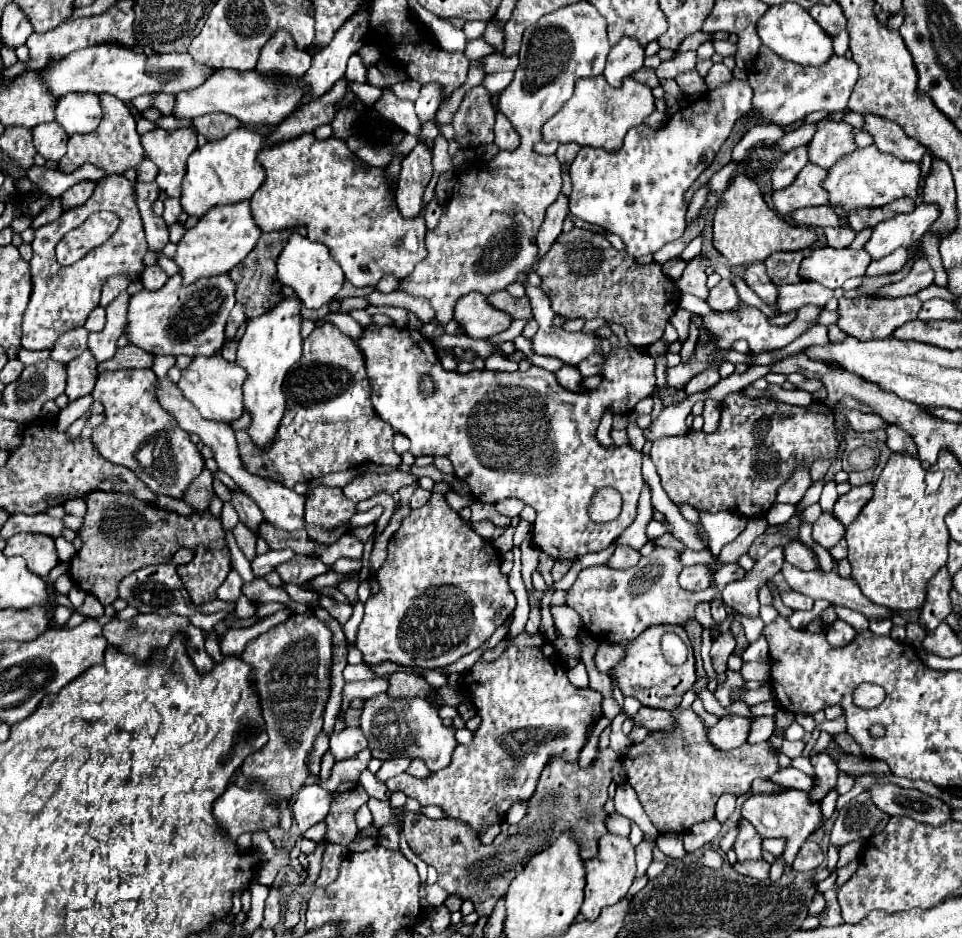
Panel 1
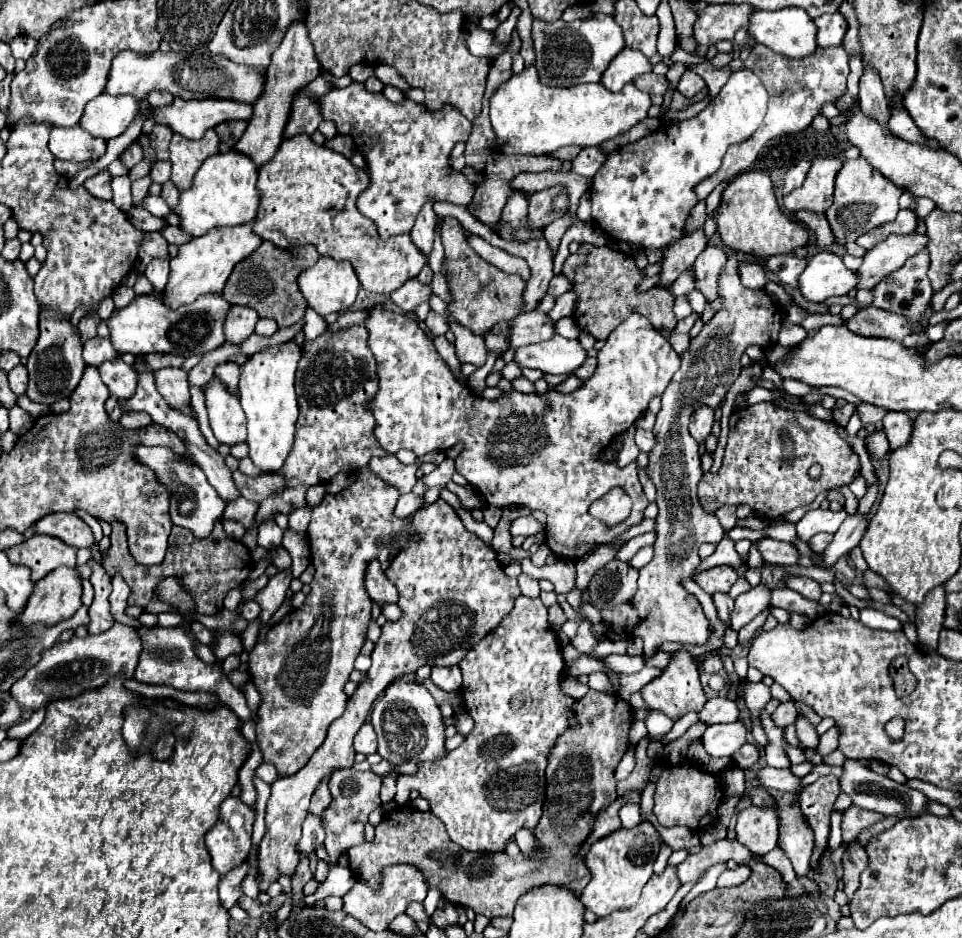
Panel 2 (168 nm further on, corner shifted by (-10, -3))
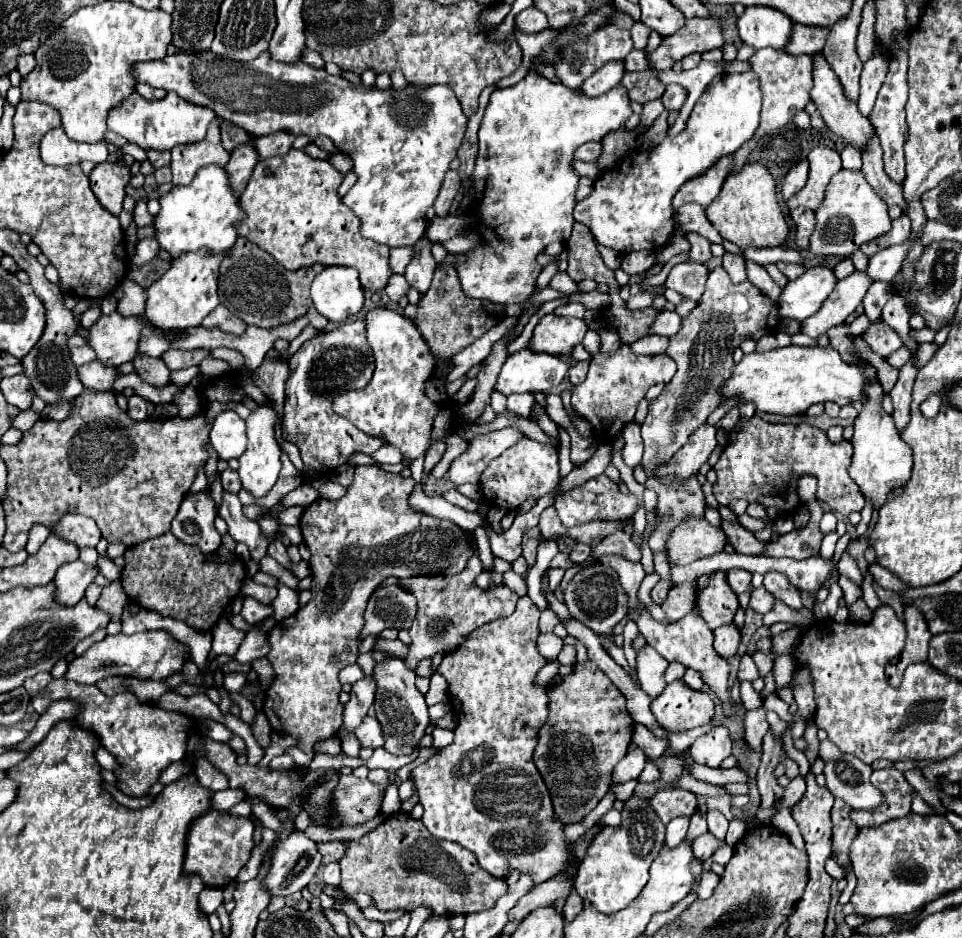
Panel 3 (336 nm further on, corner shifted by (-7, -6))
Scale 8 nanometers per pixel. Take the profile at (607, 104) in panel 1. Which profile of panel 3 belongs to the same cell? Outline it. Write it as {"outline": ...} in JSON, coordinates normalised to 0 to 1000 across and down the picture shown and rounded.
{"outline":[[[547,79],[536,92],[514,96],[509,111],[503,119],[499,139],[497,139],[497,166],[495,177],[489,186],[489,196],[493,200],[493,211],[484,226],[493,232],[489,245],[499,249],[499,262],[484,269],[484,277],[474,281],[480,309],[489,318],[507,320],[511,324],[543,324],[557,309],[557,296],[563,290],[563,284],[557,279],[557,273],[568,267],[576,256],[588,258],[595,247],[595,224],[599,220],[601,186],[595,183],[597,162],[611,149],[626,149],[632,141],[642,139],[655,126],[655,104],[649,98],[649,92],[642,90],[634,98],[622,104],[605,102],[586,90],[576,90],[559,79]]]}

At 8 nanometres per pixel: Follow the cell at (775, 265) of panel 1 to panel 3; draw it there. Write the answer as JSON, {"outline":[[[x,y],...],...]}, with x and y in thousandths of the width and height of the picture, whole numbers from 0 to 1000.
{"outline":[[[807,279],[807,284],[809,284],[809,288],[819,296],[819,299],[827,299],[838,286],[836,284],[832,284],[832,281],[815,281],[815,279]]]}

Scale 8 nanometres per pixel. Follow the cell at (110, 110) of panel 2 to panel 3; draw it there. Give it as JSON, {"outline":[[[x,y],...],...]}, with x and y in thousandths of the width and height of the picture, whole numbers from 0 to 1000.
{"outline":[[[137,98],[133,107],[112,124],[112,139],[125,143],[135,154],[143,154],[148,160],[164,160],[173,162],[181,156],[206,151],[214,145],[216,132],[225,126],[225,122],[212,113],[195,111],[191,104],[187,104],[183,98],[175,98],[168,107],[156,109],[150,107],[143,98]]]}

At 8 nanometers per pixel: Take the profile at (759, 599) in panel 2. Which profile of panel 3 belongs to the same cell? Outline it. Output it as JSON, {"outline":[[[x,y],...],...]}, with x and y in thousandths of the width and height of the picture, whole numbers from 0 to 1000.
{"outline":[[[763,665],[748,667],[742,672],[742,693],[748,701],[757,704],[767,695],[769,689],[769,674],[763,670]]]}

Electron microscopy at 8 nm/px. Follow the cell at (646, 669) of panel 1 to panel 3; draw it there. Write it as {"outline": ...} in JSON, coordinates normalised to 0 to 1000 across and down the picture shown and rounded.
{"outline":[[[703,725],[678,746],[678,761],[694,780],[713,780],[740,768],[742,748],[734,738],[717,736],[709,725]]]}

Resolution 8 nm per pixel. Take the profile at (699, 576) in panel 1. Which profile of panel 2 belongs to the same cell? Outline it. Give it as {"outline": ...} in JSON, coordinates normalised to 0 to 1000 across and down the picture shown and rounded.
{"outline":[[[747,602],[747,604],[739,604],[735,609],[729,609],[720,615],[720,619],[731,628],[735,630],[737,634],[745,632],[745,630],[752,630],[756,632],[760,628],[760,624],[764,622],[766,617],[766,607],[758,604],[758,602]]]}

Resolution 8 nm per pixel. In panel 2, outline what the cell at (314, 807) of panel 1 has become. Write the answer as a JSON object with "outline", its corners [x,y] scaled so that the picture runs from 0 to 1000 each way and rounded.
{"outline":[[[321,867],[319,873],[315,875],[315,890],[311,897],[311,909],[315,912],[325,912],[327,903],[334,901],[338,894],[338,882],[334,869]]]}

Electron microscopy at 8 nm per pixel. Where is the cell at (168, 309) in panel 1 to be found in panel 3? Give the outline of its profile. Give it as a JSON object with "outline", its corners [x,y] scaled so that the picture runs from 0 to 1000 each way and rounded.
{"outline":[[[123,333],[104,337],[104,341],[91,352],[91,369],[100,375],[100,384],[108,390],[125,390],[135,386],[143,373],[143,358],[150,350],[150,341],[143,337],[129,339]]]}

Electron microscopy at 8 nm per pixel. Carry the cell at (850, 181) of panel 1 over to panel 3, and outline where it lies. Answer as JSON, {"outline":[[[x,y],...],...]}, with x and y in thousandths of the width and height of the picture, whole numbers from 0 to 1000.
{"outline":[[[875,181],[869,188],[865,188],[859,200],[859,211],[846,228],[848,243],[842,252],[842,269],[846,273],[884,275],[884,271],[888,271],[894,264],[894,260],[904,258],[925,245],[923,220],[909,207],[906,198],[900,194],[894,181]]]}

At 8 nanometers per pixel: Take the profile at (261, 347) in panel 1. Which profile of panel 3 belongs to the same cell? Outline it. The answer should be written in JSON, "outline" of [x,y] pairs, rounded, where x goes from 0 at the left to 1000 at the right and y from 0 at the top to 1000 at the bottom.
{"outline":[[[279,429],[279,433],[270,433],[262,437],[262,441],[256,448],[256,463],[258,463],[258,480],[249,486],[249,499],[247,507],[252,514],[252,520],[260,525],[264,531],[272,531],[279,527],[279,522],[285,518],[289,503],[291,503],[291,473],[285,467],[285,448],[289,446],[289,439]]]}

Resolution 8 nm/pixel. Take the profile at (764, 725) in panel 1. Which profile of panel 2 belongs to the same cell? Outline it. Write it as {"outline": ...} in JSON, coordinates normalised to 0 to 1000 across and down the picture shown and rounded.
{"outline":[[[774,792],[764,805],[762,805],[762,811],[766,818],[770,820],[779,820],[781,816],[785,816],[789,811],[789,799],[781,792]]]}

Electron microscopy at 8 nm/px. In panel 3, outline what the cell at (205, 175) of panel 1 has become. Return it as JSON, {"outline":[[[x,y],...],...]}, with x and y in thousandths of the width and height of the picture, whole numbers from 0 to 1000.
{"outline":[[[214,177],[208,179],[202,192],[193,198],[181,198],[173,209],[166,211],[166,226],[160,232],[162,256],[168,267],[179,275],[185,275],[193,269],[204,269],[214,264],[218,271],[229,271],[241,264],[245,258],[243,239],[254,232],[254,226],[247,217],[247,211],[237,200],[237,190],[231,179]]]}

